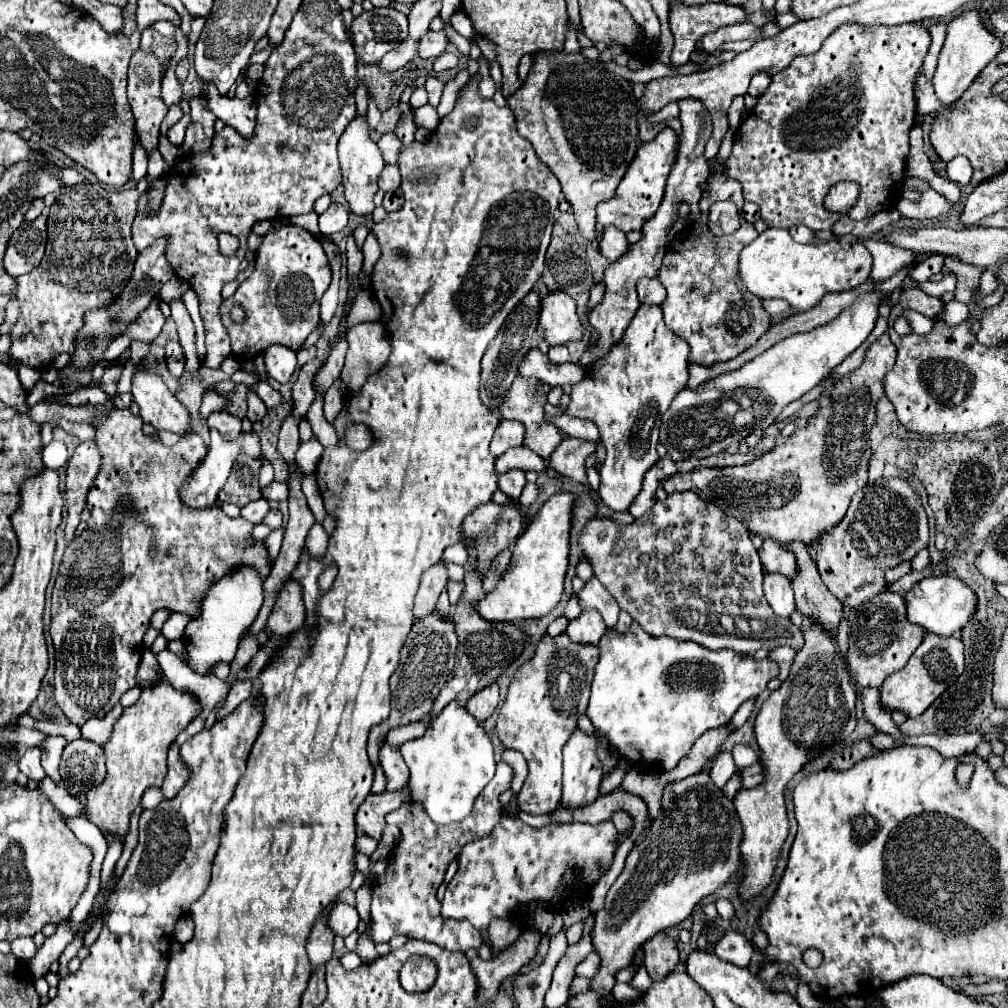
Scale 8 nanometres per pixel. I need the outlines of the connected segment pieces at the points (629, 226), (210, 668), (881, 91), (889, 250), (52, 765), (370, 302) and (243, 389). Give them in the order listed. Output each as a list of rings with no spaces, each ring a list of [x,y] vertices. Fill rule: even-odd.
[[[666,127],[662,129],[652,141],[646,141],[638,147],[634,161],[630,163],[626,175],[622,177],[616,193],[612,199],[598,205],[598,223],[600,225],[614,225],[622,229],[624,233],[640,231],[642,225],[654,217],[654,213],[660,207],[660,201],[664,197],[664,185],[666,175],[670,173],[674,161],[676,161],[676,131]]]
[[[238,565],[232,573],[214,581],[200,599],[200,613],[184,627],[186,659],[184,663],[198,675],[212,675],[218,663],[232,663],[240,637],[254,623],[264,601],[264,579],[252,565]]]
[[[844,25],[836,29],[822,45],[822,49],[814,55],[798,57],[790,63],[790,67],[782,69],[780,73],[772,75],[770,87],[758,97],[756,107],[746,115],[746,119],[740,123],[736,135],[734,135],[734,147],[724,163],[724,175],[728,179],[736,179],[742,183],[742,193],[746,201],[756,203],[762,209],[762,219],[768,227],[780,227],[790,229],[794,225],[806,225],[812,231],[834,231],[836,221],[840,219],[838,213],[830,213],[824,209],[822,201],[828,195],[828,189],[838,181],[856,181],[860,185],[860,197],[856,203],[856,211],[852,211],[852,219],[860,221],[870,215],[876,215],[880,211],[894,209],[902,197],[904,191],[904,179],[906,179],[906,159],[908,159],[908,133],[914,125],[916,117],[916,103],[914,103],[914,77],[918,73],[918,67],[922,67],[922,61],[930,47],[930,35],[920,25],[896,25],[896,27],[862,27],[862,25]]]
[[[866,239],[862,243],[874,257],[870,279],[886,279],[914,261],[914,253],[908,249],[900,249],[890,243],[876,243],[874,239]]]
[[[48,737],[40,749],[42,749],[42,767],[46,771],[46,775],[56,783],[60,785],[60,773],[58,773],[58,763],[60,763],[60,755],[62,755],[62,749],[64,749],[66,741],[62,737]]]
[[[359,289],[352,309],[347,317],[348,327],[362,322],[372,322],[380,319],[380,305],[376,303],[374,295],[365,289]]]
[[[242,383],[236,385],[234,391],[230,391],[230,393],[222,393],[222,397],[226,399],[226,405],[224,405],[226,413],[232,413],[232,415],[244,419],[246,417],[246,395],[248,395],[248,387]]]

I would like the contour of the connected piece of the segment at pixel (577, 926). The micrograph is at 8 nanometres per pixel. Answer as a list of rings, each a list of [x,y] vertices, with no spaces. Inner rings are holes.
[[[578,921],[578,923],[574,923],[568,931],[566,931],[566,937],[568,937],[568,945],[574,945],[574,943],[578,943],[580,939],[582,939],[582,935],[584,935],[584,921]]]

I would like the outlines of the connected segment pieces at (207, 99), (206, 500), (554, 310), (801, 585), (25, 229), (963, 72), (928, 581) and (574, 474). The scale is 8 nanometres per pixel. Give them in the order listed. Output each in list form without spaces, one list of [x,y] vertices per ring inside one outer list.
[[[212,83],[204,89],[204,105],[208,111],[212,111],[218,119],[222,119],[226,125],[234,127],[244,137],[254,135],[254,117],[256,117],[256,103],[252,97],[248,99],[228,99],[226,95],[218,95],[216,87]]]
[[[210,429],[210,439],[212,441],[210,441],[210,447],[208,447],[206,459],[202,459],[202,463],[194,469],[194,475],[190,475],[190,479],[186,479],[186,487],[182,487],[182,501],[186,505],[190,505],[192,509],[206,509],[206,507],[212,507],[216,503],[216,495],[222,489],[222,485],[226,483],[230,469],[232,469],[232,463],[236,461],[236,457],[240,453],[246,453],[246,455],[256,457],[256,459],[262,455],[256,433],[250,433],[250,435],[242,433],[236,441],[222,441],[220,433]]]
[[[550,291],[542,299],[538,333],[548,343],[566,343],[582,335],[582,325],[576,315],[576,303],[564,291]]]
[[[792,543],[786,549],[798,559],[798,579],[792,579],[792,589],[796,595],[796,607],[806,617],[804,621],[812,621],[816,617],[824,629],[836,629],[842,619],[842,603],[822,583],[818,569],[808,555],[808,547],[804,543]]]
[[[46,215],[36,221],[26,221],[14,231],[4,255],[4,269],[10,277],[30,273],[38,267],[46,247]]]
[[[970,9],[970,11],[960,13],[958,17],[954,17],[948,23],[948,35],[946,35],[944,47],[938,57],[936,73],[932,77],[938,99],[944,105],[950,105],[952,101],[956,101],[964,93],[964,89],[976,79],[976,75],[998,55],[1000,45],[1002,45],[1000,39],[984,27],[980,9]]]
[[[930,575],[922,579],[906,593],[904,599],[906,599],[906,617],[910,619],[910,623],[920,625],[926,631],[932,631],[942,637],[958,635],[976,609],[974,591],[960,579],[948,575]]]
[[[568,437],[564,439],[556,451],[550,455],[548,463],[554,471],[558,471],[560,475],[566,475],[570,477],[572,481],[576,483],[582,483],[582,485],[588,485],[588,479],[586,479],[586,469],[584,469],[584,461],[590,453],[596,451],[596,445],[590,443],[590,441],[584,441],[584,439],[574,439],[574,437]]]

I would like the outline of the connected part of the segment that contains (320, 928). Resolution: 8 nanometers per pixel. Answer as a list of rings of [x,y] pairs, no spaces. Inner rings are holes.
[[[326,907],[324,915],[320,917],[320,921],[314,925],[310,939],[308,939],[308,959],[312,963],[312,967],[322,967],[324,963],[328,963],[332,959],[332,941],[334,941],[334,933],[324,925],[324,919],[328,915],[328,911],[332,909]]]

